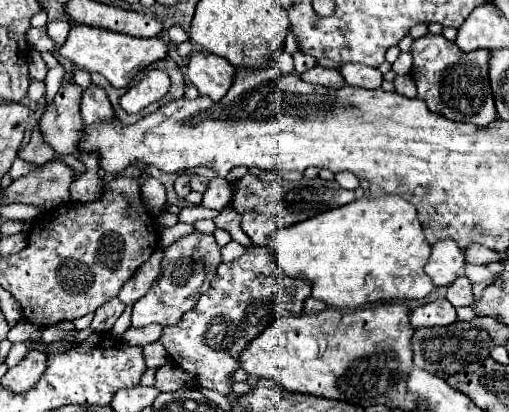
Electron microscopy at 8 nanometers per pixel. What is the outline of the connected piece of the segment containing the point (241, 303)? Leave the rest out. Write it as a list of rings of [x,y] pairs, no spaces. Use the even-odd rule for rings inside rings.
[[[249,246],[237,260],[219,264],[211,288],[199,298],[195,308],[183,314],[177,326],[167,326],[159,340],[169,356],[203,388],[217,390],[225,396],[231,392],[231,376],[239,368],[237,354],[253,336],[261,334],[273,318],[281,314],[301,314],[303,302],[309,296],[311,286],[301,278],[285,276],[273,258],[273,248]]]

